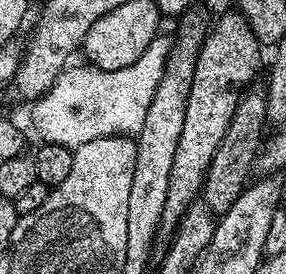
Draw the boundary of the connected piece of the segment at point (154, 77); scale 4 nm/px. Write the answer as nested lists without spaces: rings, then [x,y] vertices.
[[[165,36],[151,40],[147,52],[127,68],[100,70],[97,66],[80,64],[62,70],[52,88],[32,103],[33,126],[40,141],[63,144],[74,151],[83,144],[91,144],[91,140],[112,134],[135,136],[143,128],[143,116],[151,108],[155,88],[159,88],[170,45],[170,39]]]

